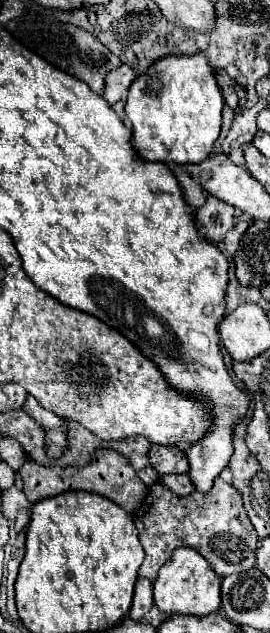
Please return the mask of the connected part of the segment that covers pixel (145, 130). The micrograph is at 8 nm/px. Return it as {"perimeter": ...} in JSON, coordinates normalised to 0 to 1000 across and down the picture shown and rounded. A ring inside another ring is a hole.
{"perimeter":[[[726,84],[726,87],[615,87],[607,93],[585,93],[511,118],[474,141],[474,156],[467,156],[467,185],[489,191],[489,226],[533,245],[548,254],[600,254],[600,258],[741,258],[785,245],[785,226],[815,213],[815,194],[822,194],[822,169],[830,169],[830,153],[807,137],[800,115],[785,103],[770,100],[763,84]]]}

